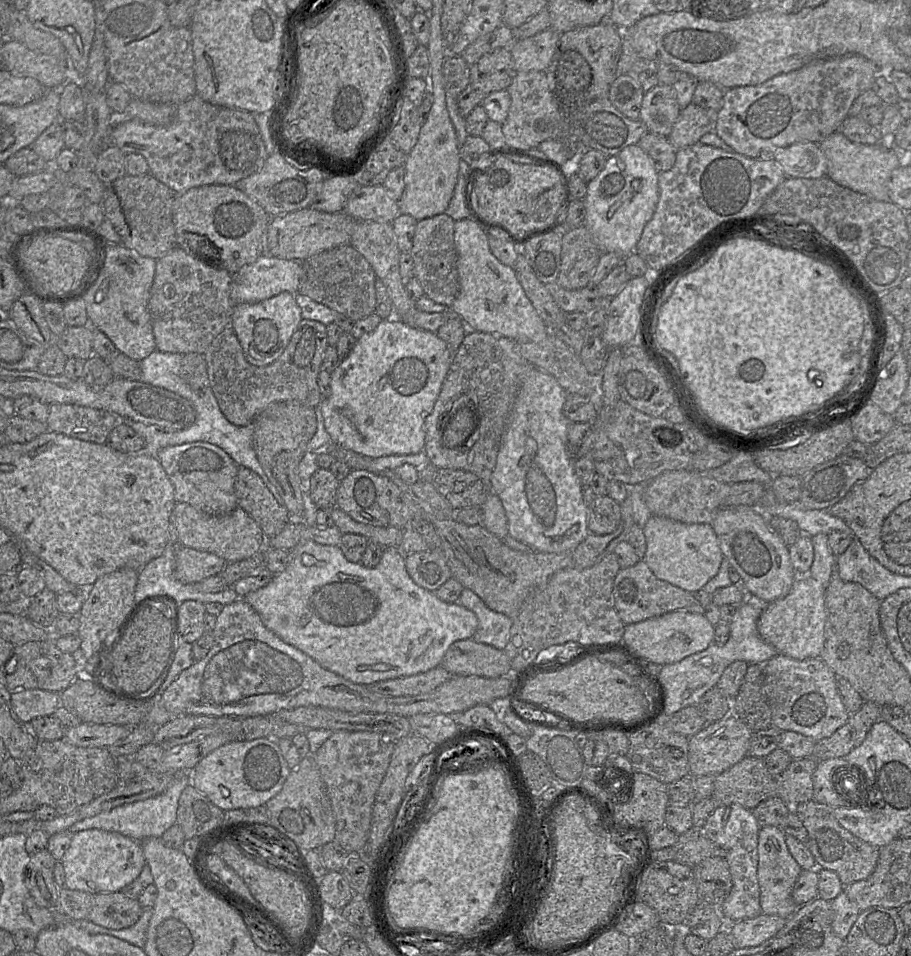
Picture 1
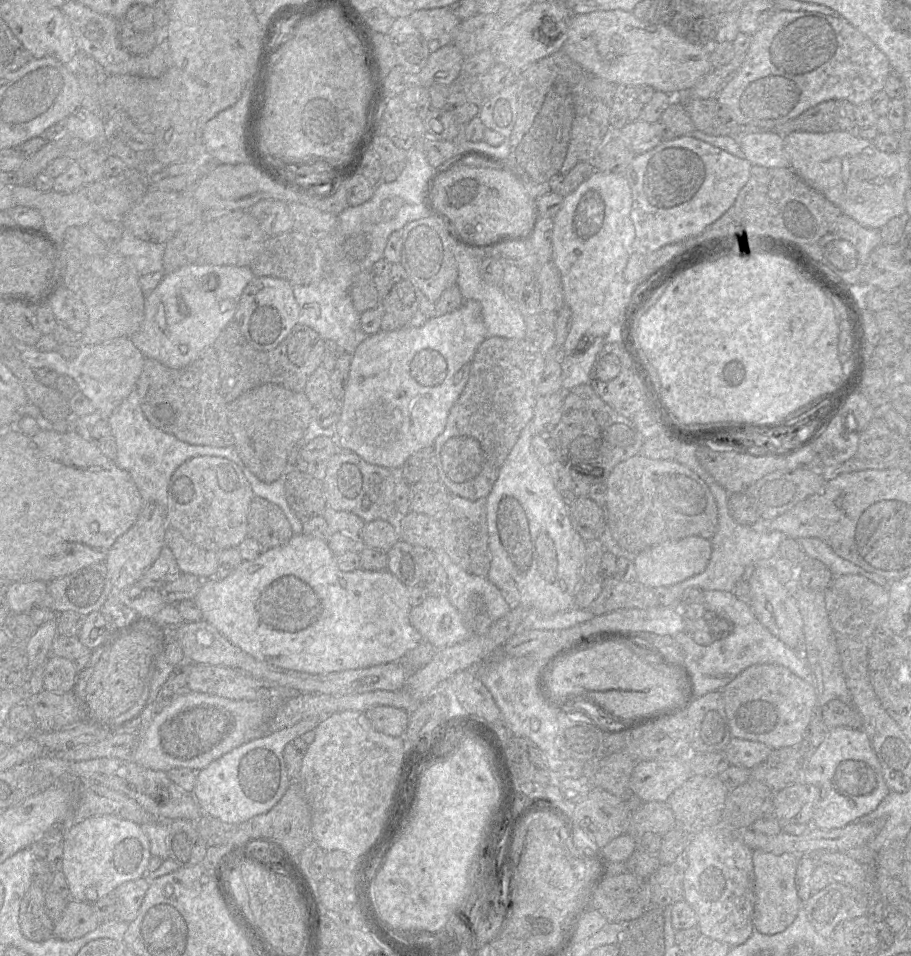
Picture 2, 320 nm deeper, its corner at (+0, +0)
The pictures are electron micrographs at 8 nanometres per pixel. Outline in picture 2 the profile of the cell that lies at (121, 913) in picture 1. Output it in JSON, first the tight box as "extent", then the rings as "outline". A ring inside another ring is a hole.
{"extent":[53,900,98,940],"outline":[[[68,900],[62,917],[54,922],[53,936],[61,940],[74,940],[94,931],[98,926],[92,905]]]}

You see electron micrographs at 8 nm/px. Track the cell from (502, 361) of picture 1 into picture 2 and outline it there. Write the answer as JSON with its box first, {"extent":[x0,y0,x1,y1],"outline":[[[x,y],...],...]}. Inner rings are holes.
{"extent":[433,336,545,501],"outline":[[[487,336],[479,345],[471,362],[468,381],[449,411],[444,431],[433,444],[439,482],[451,495],[470,501],[487,498],[521,431],[533,418],[538,398],[537,387],[545,366],[538,343],[528,339]]]}

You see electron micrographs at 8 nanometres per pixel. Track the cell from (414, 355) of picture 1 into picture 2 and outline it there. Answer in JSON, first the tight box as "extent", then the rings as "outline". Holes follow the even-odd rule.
{"extent":[334,300,487,470],"outline":[[[464,300],[463,304],[454,311],[442,316],[429,318],[421,327],[404,326],[390,332],[378,332],[368,336],[352,354],[349,379],[345,394],[341,400],[341,415],[334,426],[334,438],[342,450],[355,453],[365,462],[389,470],[400,470],[406,460],[419,450],[433,446],[435,439],[444,431],[450,409],[462,393],[470,373],[471,362],[479,345],[487,337],[487,329],[482,317],[481,304],[477,300]]]}

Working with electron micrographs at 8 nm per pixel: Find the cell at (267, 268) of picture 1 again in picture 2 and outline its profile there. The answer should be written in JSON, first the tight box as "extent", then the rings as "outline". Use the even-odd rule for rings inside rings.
{"extent":[129,263,253,369],"outline":[[[204,263],[187,264],[164,274],[159,285],[145,298],[142,325],[129,339],[145,358],[154,359],[172,369],[184,368],[195,361],[207,348],[212,347],[221,332],[233,321],[241,295],[253,278],[249,266]]]}

